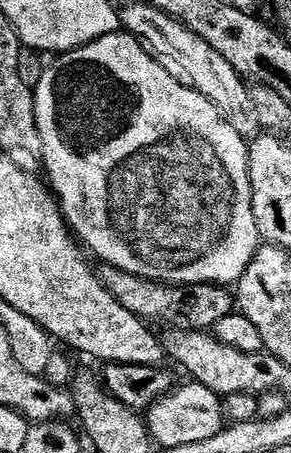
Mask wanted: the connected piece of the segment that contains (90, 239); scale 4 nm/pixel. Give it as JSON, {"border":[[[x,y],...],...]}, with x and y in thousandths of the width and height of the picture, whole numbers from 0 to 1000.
{"border":[[[440,71],[371,75],[265,110],[230,110],[172,137],[182,139],[144,159],[141,174],[120,188],[113,238],[141,302],[137,347],[155,349],[155,375],[168,382],[162,402],[247,514],[296,545],[306,541],[347,567],[351,581],[481,614],[509,614],[515,623],[574,623],[601,631],[715,623],[739,623],[753,631],[811,627],[863,583],[890,543],[869,475],[869,417],[856,404],[856,325],[845,307],[828,307],[838,305],[832,289],[794,283],[794,274],[773,267],[773,258],[746,245],[739,230],[725,230],[725,221],[711,221],[711,212],[656,190],[608,183]]]}

